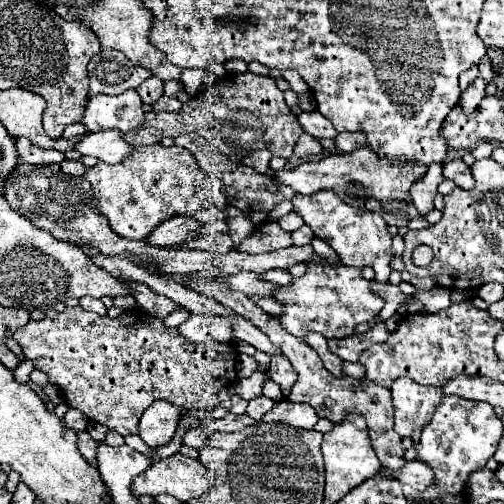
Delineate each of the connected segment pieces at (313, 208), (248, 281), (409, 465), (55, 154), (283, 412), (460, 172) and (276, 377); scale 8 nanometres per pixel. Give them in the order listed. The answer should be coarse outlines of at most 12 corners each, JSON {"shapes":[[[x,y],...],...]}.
{"shapes":[[[330,190],[296,194],[292,210],[344,266],[388,282],[392,240],[376,212]],[[252,272],[226,276],[232,290],[246,296],[270,298],[276,284]],[[406,462],[402,470],[382,468],[380,474],[424,492],[434,482],[430,466]],[[14,138],[22,160],[44,166],[58,164],[64,154],[42,150],[28,138]],[[282,400],[264,422],[312,428],[318,422],[312,406]],[[462,160],[444,164],[444,178],[462,190],[474,188],[470,168]],[[272,356],[268,372],[290,394],[290,386],[298,380],[290,360],[284,356]]]}

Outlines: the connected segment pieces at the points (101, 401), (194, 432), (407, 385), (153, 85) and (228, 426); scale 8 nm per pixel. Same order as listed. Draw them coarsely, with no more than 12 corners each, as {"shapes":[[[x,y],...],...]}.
{"shapes":[[[64,308],[12,338],[70,408],[120,436],[154,400],[230,380],[142,310]],[[190,428],[184,444],[202,448],[206,444],[206,428]],[[410,378],[390,386],[394,430],[406,438],[440,406],[442,388]],[[152,76],[136,88],[144,104],[164,94],[160,78]],[[246,414],[206,418],[200,425],[209,432],[236,432],[254,424]]]}

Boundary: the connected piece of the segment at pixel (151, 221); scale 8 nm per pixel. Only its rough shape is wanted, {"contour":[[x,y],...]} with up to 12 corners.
{"contour":[[138,146],[82,176],[124,238],[202,206],[224,184],[184,148]]}

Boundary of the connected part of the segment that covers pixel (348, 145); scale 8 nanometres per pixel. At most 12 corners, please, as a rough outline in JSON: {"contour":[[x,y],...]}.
{"contour":[[340,132],[334,144],[338,154],[366,146],[362,132]]}

